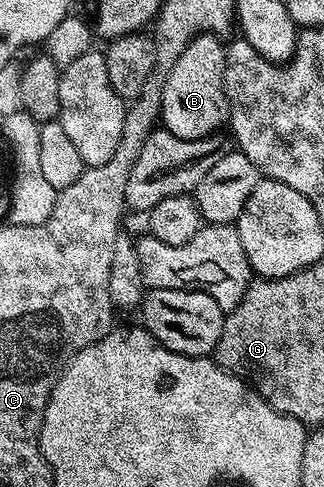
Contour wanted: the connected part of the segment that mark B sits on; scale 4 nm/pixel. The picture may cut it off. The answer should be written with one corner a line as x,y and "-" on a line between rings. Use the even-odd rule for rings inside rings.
201,34
188,43
186,50
167,69
168,77
163,77
160,89
160,120
170,134
187,140
201,140
207,136
215,136
220,128
229,123
228,99
224,89
224,49
225,41
216,34

